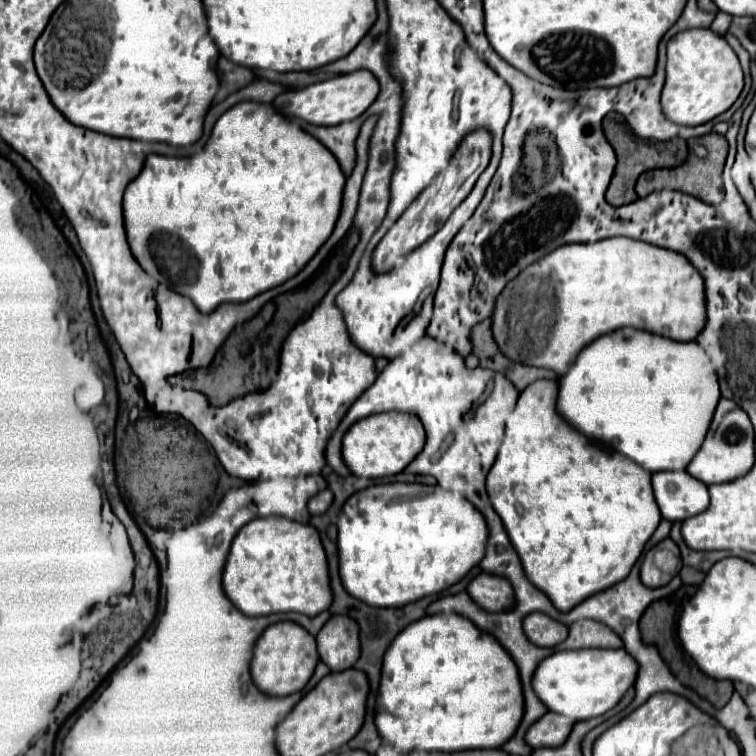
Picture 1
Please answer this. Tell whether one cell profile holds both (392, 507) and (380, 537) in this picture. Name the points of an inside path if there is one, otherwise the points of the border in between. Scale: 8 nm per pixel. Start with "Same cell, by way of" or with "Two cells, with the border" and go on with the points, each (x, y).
Same cell, by way of (386, 533)

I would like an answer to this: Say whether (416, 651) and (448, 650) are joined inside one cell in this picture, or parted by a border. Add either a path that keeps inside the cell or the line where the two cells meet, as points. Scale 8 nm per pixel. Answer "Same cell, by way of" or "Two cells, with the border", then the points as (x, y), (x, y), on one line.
Same cell, by way of (438, 653)

